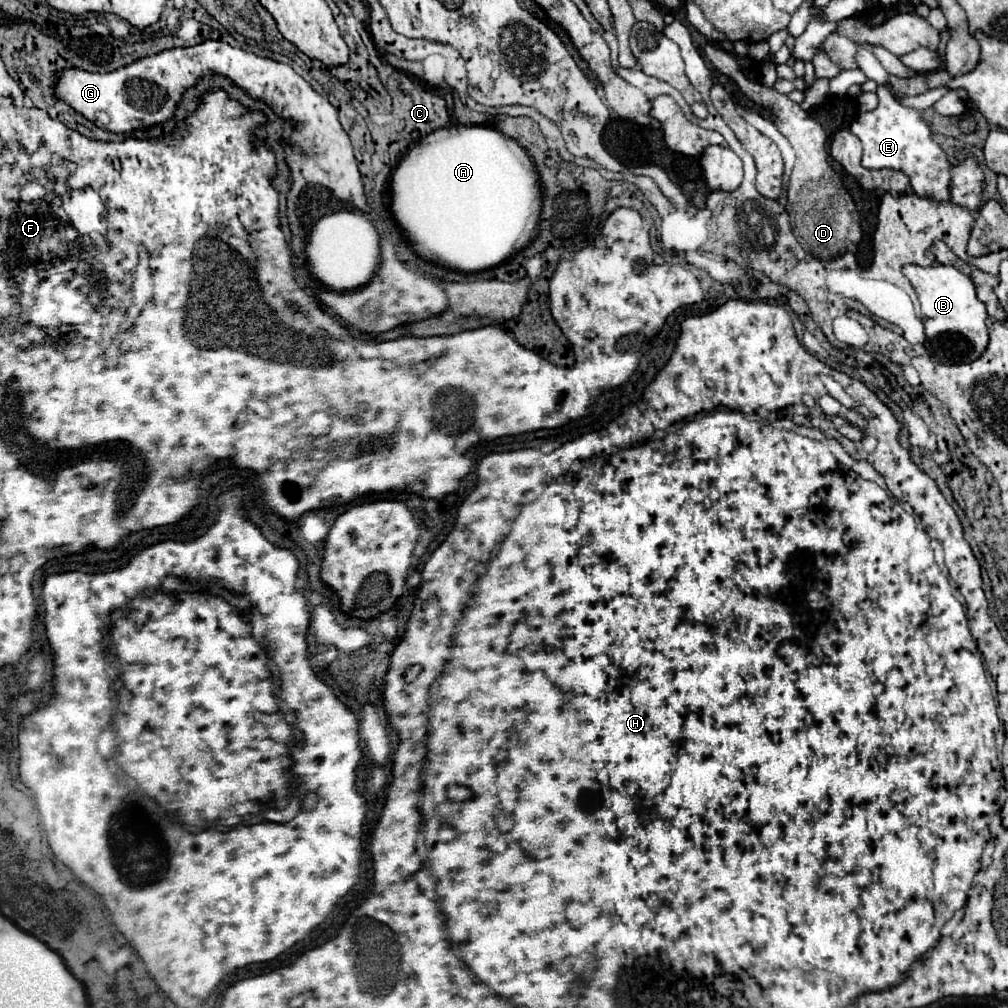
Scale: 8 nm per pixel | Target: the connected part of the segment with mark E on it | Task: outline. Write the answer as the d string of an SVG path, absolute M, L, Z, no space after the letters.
M885 84L877 86L879 106L871 112L859 114L851 124L851 132L863 142L863 166L865 168L891 168L909 176L911 188L919 196L933 196L935 200L949 202L949 160L945 152L931 140L929 124L917 110L901 106Z

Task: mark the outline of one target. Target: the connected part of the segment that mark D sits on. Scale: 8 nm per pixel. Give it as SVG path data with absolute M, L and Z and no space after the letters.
M707 44L703 48L705 56L711 60L715 68L719 68L723 74L733 78L741 92L751 98L755 104L773 110L777 118L777 128L779 132L791 142L793 150L797 152L795 168L789 180L787 188L787 212L791 216L791 228L793 234L797 236L799 244L809 252L811 256L819 260L831 260L837 256L843 256L847 252L847 242L849 242L849 230L855 222L855 202L851 194L845 190L841 178L835 174L835 170L829 164L829 154L827 154L827 132L819 121L811 113L803 110L799 104L791 102L785 94L779 94L775 88L751 82L739 68L735 56L725 52L723 48L715 44Z

